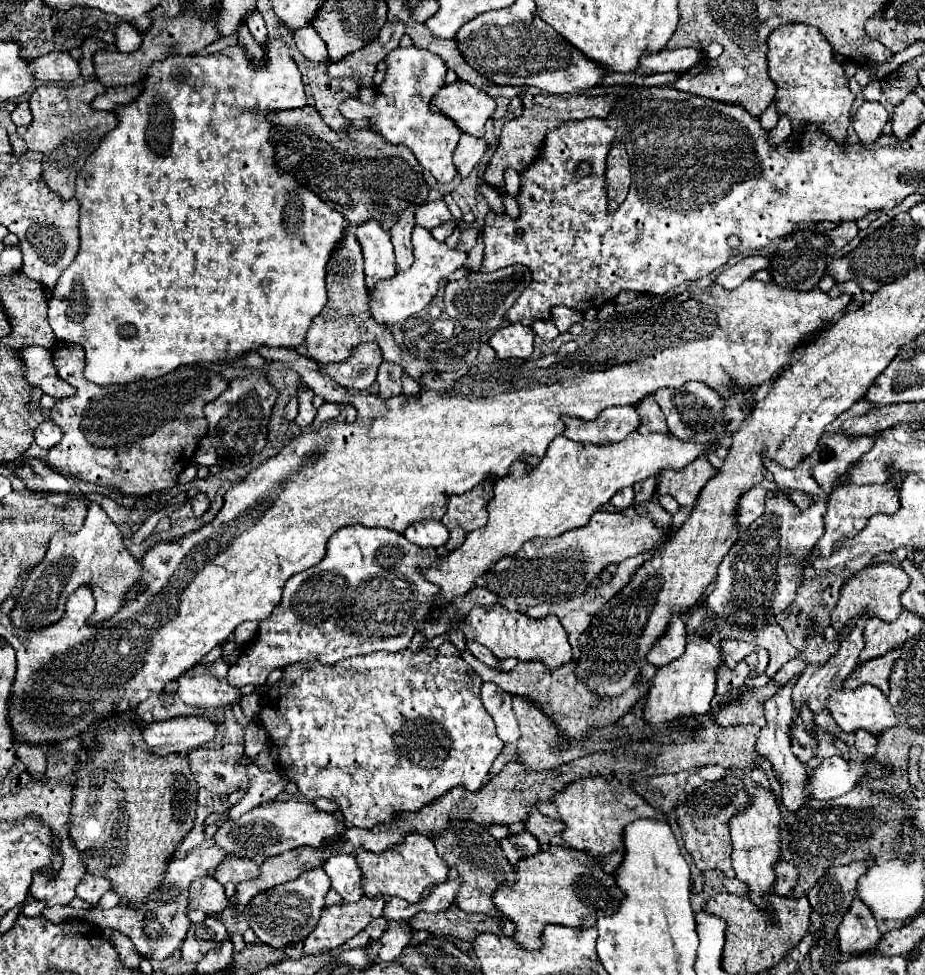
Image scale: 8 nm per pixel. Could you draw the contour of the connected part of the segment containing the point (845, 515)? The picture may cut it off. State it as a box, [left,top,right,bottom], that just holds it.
[817,479,899,555]

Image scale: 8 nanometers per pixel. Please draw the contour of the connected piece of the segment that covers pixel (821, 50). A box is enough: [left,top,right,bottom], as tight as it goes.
[767,23,855,147]

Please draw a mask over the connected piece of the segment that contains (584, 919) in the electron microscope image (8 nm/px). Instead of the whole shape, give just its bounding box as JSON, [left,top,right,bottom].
[493,847,623,949]

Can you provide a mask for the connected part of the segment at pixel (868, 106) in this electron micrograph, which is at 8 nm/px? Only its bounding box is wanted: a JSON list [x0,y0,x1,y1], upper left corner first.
[853,101,889,145]

